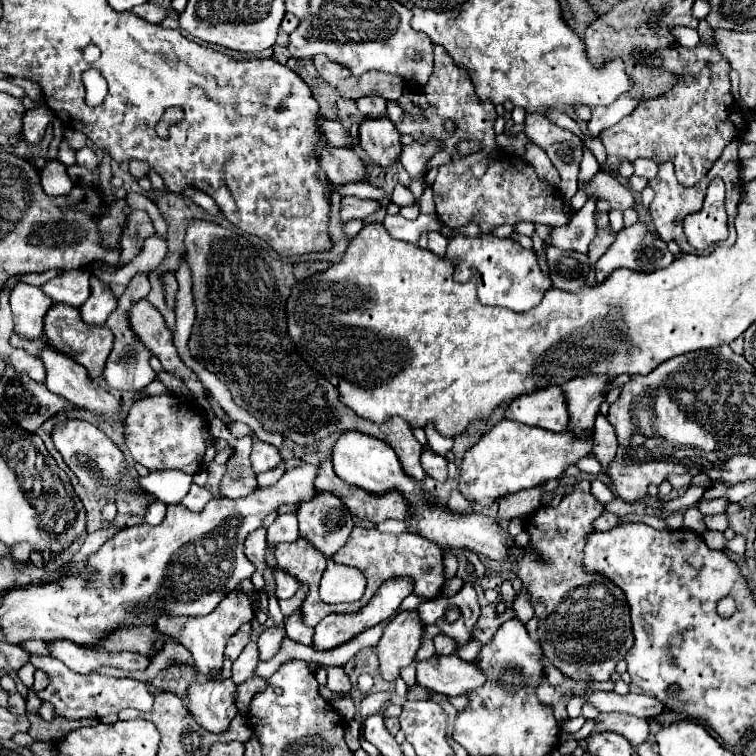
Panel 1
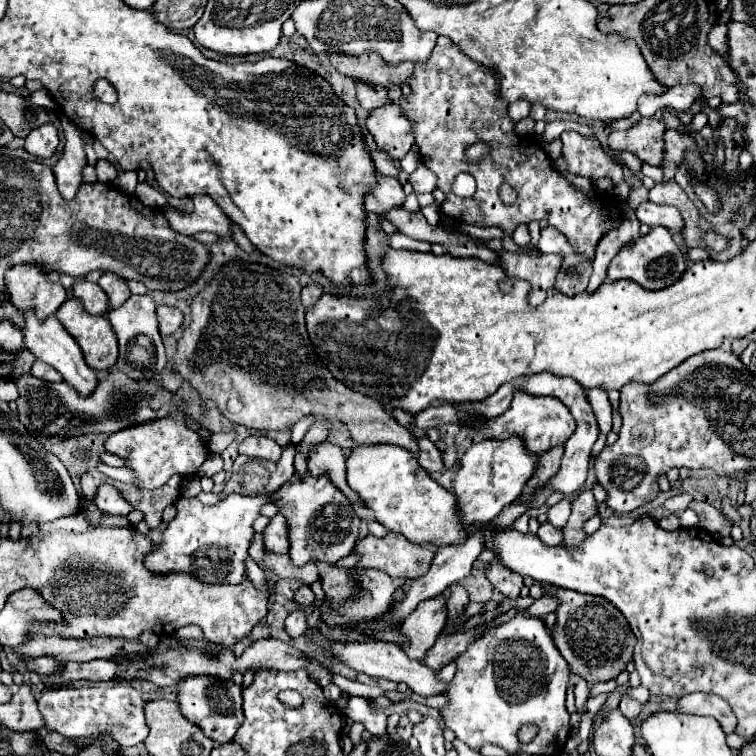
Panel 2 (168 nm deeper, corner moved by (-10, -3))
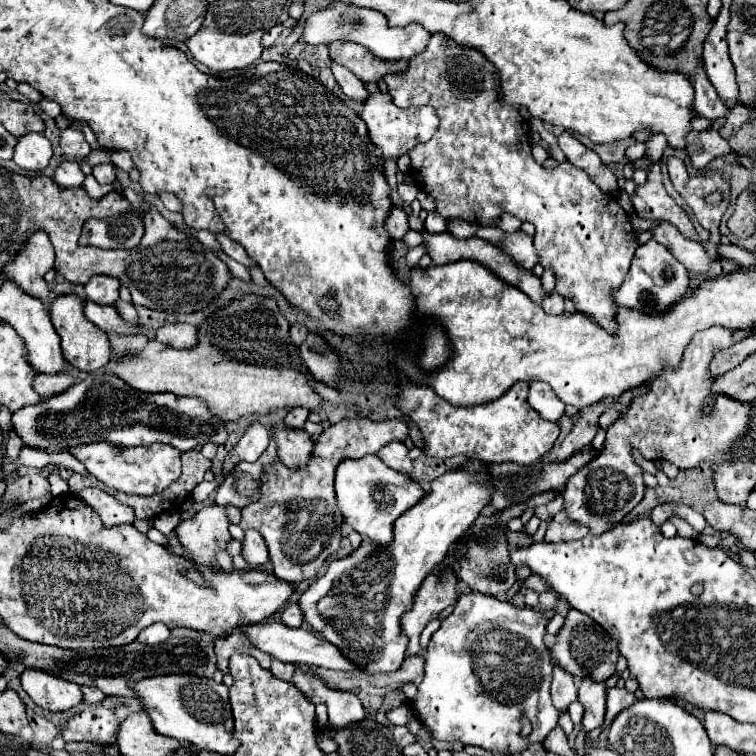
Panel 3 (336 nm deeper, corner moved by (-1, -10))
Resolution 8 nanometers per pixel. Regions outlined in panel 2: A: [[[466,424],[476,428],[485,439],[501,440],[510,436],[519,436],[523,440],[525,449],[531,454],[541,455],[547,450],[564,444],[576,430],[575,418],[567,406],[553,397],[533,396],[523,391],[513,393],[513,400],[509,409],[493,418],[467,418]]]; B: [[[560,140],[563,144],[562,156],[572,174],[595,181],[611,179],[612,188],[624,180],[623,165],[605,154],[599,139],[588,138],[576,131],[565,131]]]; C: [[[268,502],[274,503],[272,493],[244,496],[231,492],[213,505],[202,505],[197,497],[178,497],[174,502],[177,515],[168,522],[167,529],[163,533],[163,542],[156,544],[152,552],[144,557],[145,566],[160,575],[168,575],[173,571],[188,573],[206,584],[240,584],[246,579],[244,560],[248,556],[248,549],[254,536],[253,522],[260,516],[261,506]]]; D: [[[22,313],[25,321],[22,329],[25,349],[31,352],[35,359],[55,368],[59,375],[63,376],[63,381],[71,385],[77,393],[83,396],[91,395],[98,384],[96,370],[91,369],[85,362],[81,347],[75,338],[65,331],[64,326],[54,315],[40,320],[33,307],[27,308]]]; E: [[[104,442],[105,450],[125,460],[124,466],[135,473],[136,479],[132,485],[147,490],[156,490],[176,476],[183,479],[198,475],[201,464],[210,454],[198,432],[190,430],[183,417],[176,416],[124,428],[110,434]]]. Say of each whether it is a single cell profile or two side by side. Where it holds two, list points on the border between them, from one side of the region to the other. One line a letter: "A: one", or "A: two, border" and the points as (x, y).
A: one
B: one
C: one
D: one
E: one

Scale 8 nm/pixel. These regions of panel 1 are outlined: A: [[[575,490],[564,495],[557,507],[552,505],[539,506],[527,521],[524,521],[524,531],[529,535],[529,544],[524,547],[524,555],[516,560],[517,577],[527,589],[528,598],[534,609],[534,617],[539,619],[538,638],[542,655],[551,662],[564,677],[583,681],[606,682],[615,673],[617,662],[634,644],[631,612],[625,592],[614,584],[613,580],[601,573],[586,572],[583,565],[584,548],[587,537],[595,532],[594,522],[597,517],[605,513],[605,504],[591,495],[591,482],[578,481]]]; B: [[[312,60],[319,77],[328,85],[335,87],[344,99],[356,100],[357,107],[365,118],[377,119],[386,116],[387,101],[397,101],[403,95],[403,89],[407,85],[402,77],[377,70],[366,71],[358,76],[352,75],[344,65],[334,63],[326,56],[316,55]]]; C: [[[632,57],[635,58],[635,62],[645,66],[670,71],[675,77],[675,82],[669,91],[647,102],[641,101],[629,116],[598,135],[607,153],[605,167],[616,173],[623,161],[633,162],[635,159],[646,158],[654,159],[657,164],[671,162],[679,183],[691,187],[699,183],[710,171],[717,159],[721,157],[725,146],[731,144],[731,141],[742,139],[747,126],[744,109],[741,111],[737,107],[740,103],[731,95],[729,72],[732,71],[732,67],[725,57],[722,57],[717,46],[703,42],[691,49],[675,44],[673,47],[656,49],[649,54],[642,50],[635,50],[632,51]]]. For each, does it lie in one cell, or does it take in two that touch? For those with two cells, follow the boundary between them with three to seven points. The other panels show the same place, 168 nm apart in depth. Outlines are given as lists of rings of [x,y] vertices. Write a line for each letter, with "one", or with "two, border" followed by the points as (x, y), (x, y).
A: one
B: two, border (355, 99), (360, 96), (378, 95), (382, 96), (386, 101)
C: one

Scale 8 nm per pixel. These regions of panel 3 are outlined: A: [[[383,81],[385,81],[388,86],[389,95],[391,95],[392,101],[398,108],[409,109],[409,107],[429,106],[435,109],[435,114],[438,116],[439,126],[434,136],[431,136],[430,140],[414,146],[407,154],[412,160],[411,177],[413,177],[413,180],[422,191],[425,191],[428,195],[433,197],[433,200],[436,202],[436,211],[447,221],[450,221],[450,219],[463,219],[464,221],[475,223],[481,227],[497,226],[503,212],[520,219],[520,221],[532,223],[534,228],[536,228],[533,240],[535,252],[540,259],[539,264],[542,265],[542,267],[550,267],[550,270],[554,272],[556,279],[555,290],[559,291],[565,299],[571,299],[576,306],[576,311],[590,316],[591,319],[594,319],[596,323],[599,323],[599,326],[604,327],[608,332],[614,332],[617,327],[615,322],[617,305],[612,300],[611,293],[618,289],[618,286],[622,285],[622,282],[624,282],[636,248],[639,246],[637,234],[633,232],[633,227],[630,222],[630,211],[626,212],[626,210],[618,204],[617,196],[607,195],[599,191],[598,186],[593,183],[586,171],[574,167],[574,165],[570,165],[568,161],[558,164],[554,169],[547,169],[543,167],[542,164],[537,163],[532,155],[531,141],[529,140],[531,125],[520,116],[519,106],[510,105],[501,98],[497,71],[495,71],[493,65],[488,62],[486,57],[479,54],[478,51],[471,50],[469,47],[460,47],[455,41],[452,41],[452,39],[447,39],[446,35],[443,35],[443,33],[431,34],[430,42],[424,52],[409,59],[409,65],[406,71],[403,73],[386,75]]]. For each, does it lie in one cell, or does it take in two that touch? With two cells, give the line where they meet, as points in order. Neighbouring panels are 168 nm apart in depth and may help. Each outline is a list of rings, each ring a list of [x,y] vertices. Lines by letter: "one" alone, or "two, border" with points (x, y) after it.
A: one

